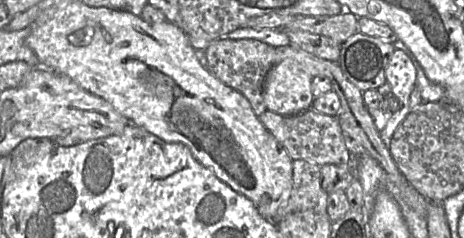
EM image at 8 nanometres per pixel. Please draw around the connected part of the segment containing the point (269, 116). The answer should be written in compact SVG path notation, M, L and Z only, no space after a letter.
M312 108L293 116L284 116L268 109L259 116L265 128L287 151L292 160L306 160L319 166L335 164L352 168L356 176L356 158L348 150L338 118Z

